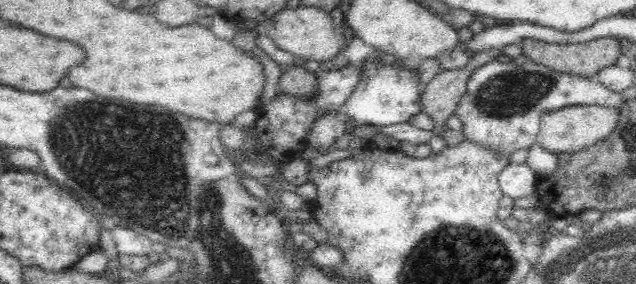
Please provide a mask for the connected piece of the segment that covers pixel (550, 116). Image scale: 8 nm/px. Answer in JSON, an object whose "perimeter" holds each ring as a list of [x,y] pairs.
{"perimeter":[[[571,105],[559,110],[549,110],[541,114],[540,132],[537,134],[536,143],[553,154],[583,150],[611,135],[617,125],[619,112],[619,109],[595,105]]]}

